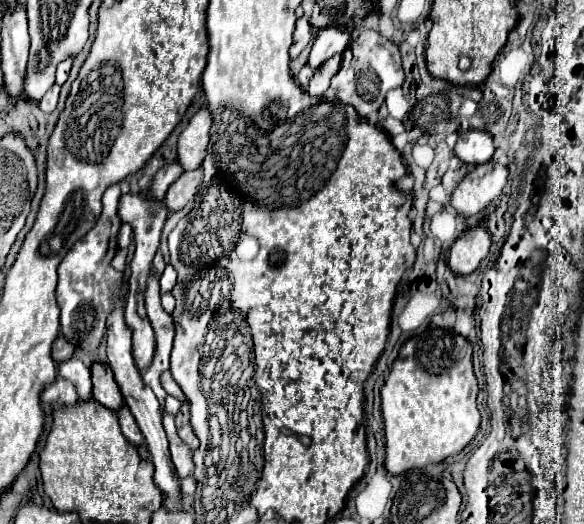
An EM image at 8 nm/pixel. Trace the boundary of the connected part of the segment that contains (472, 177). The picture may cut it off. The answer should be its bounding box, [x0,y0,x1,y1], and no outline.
[450,161,508,217]

